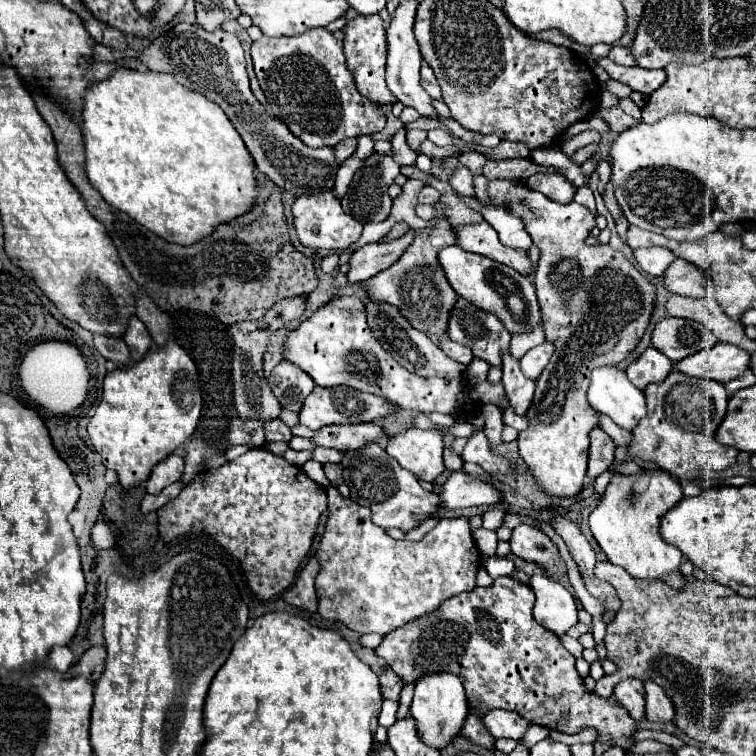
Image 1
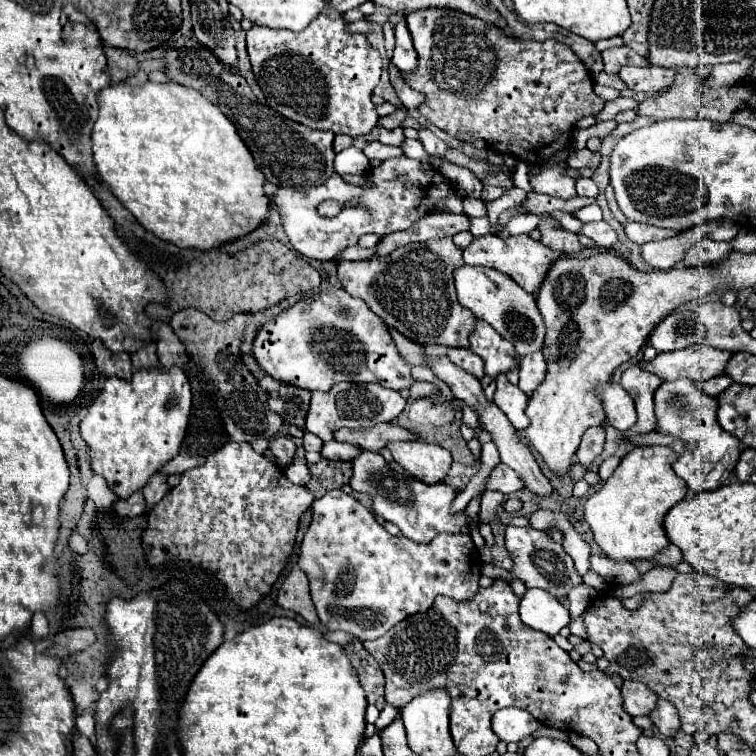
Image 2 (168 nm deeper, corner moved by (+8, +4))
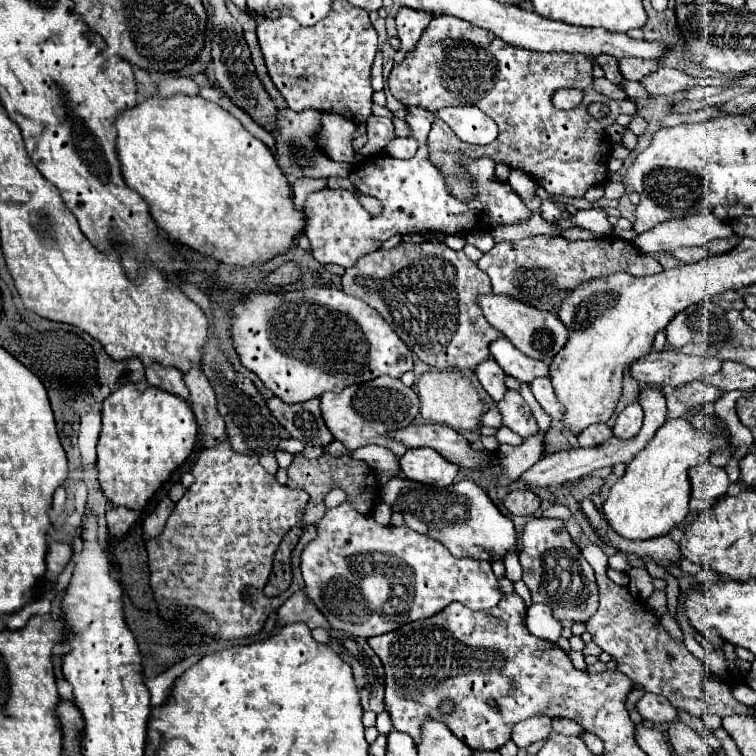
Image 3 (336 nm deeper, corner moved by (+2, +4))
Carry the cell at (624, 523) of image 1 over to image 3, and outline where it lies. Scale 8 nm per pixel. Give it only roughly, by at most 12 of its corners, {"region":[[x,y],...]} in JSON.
{"region":[[667,419],[603,503],[631,541],[689,513],[687,469],[729,447]]}

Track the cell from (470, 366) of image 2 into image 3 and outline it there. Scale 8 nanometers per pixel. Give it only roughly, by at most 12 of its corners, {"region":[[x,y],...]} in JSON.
{"region":[[493,359],[475,367],[479,383],[493,401],[507,391],[505,373]]}

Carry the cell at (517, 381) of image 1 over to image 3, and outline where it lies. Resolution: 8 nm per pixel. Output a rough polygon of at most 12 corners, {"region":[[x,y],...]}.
{"region":[[517,391],[497,403],[503,425],[521,437],[537,433],[535,417]]}

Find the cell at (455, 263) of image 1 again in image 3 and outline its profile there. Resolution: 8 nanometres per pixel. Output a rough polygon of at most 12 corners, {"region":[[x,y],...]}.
{"region":[[505,293],[479,295],[485,319],[547,365],[567,341],[553,313]]}

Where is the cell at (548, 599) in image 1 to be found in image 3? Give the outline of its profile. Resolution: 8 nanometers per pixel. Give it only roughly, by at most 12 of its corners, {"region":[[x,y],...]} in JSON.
{"region":[[545,603],[527,609],[527,629],[541,639],[557,641],[561,623]]}

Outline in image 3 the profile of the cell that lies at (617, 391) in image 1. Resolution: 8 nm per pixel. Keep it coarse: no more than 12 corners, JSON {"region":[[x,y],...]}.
{"region":[[629,403],[617,417],[613,433],[631,439],[643,423],[641,405]]}

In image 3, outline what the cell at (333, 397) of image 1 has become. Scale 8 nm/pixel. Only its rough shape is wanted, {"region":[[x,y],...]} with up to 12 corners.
{"region":[[377,377],[321,395],[327,429],[347,449],[405,447],[385,433],[407,427],[419,397]]}

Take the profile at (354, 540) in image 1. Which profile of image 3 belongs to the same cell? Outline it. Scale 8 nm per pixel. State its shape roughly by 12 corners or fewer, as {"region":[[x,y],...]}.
{"region":[[349,501],[303,549],[307,595],[365,639],[501,599],[453,557]]}

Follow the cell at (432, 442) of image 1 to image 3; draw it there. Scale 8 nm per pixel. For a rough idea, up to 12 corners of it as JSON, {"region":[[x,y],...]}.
{"region":[[429,447],[399,459],[405,477],[437,487],[451,485],[455,463]]}

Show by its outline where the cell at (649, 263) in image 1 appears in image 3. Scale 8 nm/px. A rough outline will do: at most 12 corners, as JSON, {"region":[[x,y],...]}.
{"region":[[679,247],[669,255],[695,263],[707,255],[703,247]]}

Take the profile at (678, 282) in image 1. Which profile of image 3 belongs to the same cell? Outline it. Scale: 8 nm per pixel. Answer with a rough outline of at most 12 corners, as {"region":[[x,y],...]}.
{"region":[[739,237],[715,239],[707,243],[709,255],[731,251],[739,243]]}

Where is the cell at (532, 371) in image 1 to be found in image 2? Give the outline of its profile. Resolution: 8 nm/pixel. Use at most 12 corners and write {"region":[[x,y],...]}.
{"region":[[541,351],[519,363],[519,389],[531,397],[547,373]]}

